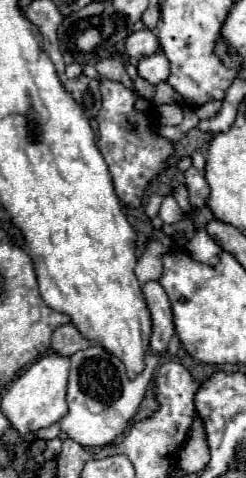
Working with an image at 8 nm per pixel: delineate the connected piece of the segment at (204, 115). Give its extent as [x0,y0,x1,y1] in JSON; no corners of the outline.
[195,100,221,120]

